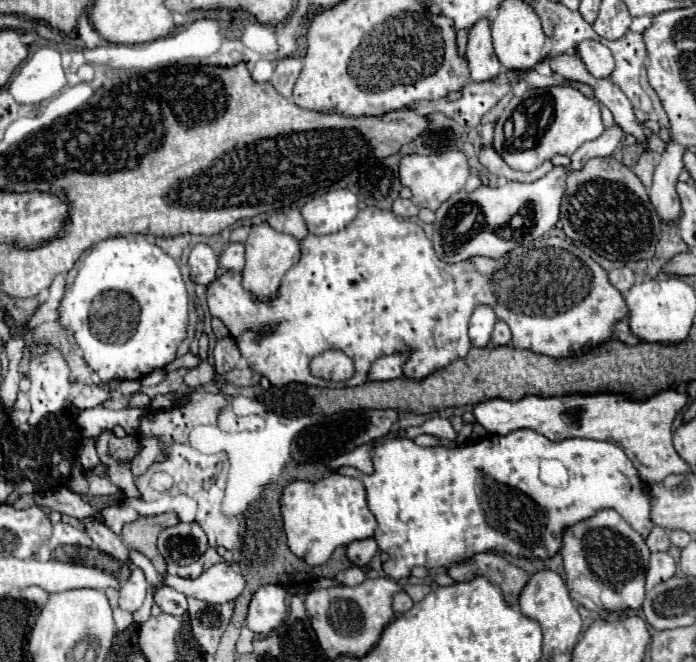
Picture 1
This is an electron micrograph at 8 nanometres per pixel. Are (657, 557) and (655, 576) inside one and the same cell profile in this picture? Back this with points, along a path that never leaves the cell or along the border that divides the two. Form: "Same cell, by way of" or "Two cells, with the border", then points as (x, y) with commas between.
Same cell, by way of (656, 566)

